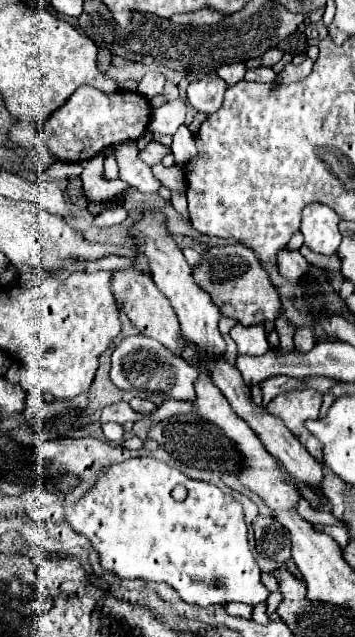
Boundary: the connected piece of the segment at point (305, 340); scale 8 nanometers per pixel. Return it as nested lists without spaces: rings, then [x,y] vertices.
[[[299,328],[294,335],[294,347],[299,353],[310,351],[315,345],[313,333],[309,328]]]

